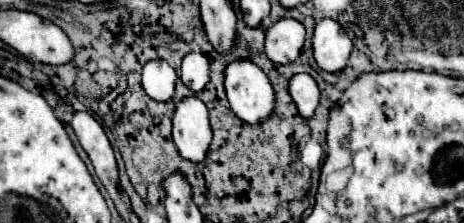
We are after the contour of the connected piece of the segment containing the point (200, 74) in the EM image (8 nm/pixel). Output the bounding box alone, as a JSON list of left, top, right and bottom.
[180,53,210,93]

